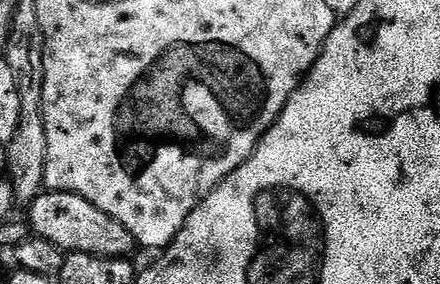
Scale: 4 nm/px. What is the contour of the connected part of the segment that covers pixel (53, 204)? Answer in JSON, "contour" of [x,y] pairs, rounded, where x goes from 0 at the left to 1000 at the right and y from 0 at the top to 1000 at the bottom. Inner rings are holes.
{"contour":[[[98,673],[68,725],[64,725],[64,789],[75,831],[98,835],[109,856],[132,863],[152,894],[198,891],[220,905],[275,905],[298,901],[295,887],[309,877],[300,827],[282,813],[282,785],[264,785],[255,757],[236,757],[227,729],[200,715],[170,680],[127,680]]]}

